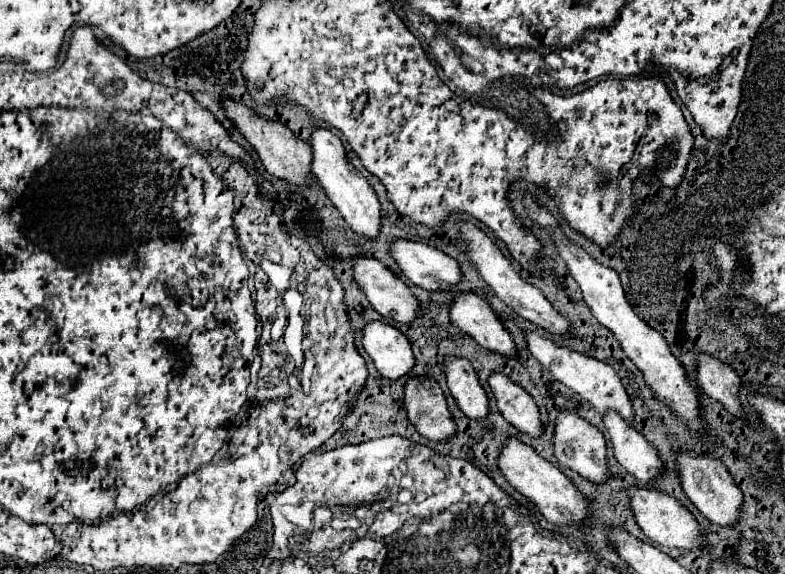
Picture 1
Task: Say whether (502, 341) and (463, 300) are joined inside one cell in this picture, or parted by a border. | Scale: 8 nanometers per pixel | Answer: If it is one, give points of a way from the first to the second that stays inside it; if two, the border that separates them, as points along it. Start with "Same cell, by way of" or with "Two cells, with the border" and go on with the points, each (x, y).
Same cell, by way of (486, 316)

